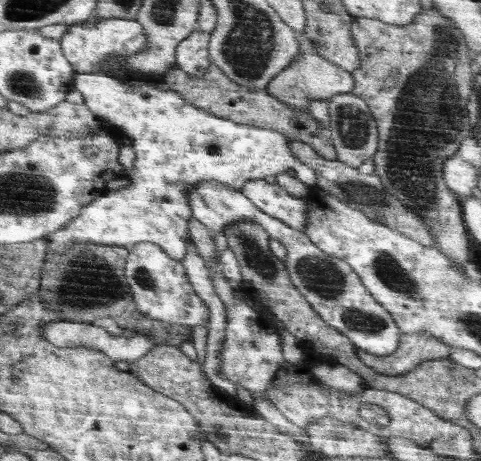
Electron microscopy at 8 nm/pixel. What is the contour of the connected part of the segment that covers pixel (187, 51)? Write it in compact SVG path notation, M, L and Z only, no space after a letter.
M199 29L184 38L176 48L177 66L189 76L201 78L207 72L209 64L213 64L208 51L209 41L210 33Z

